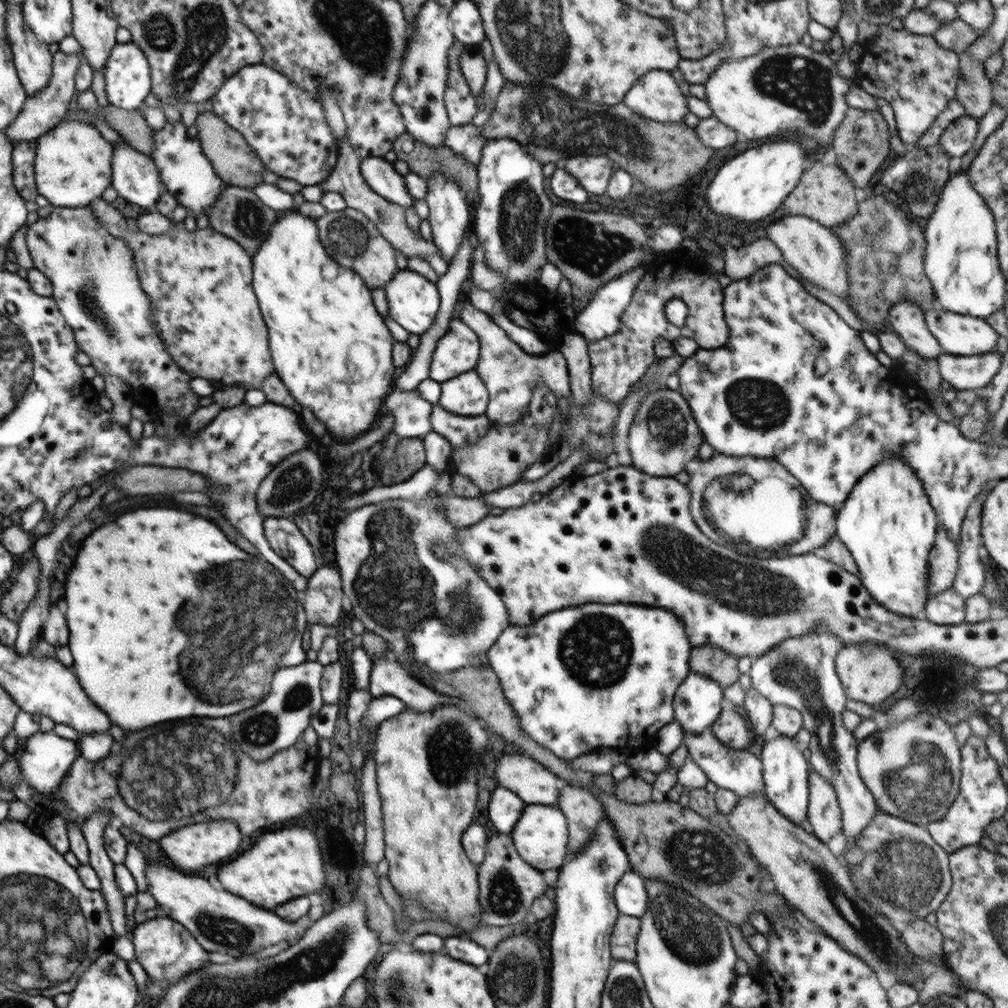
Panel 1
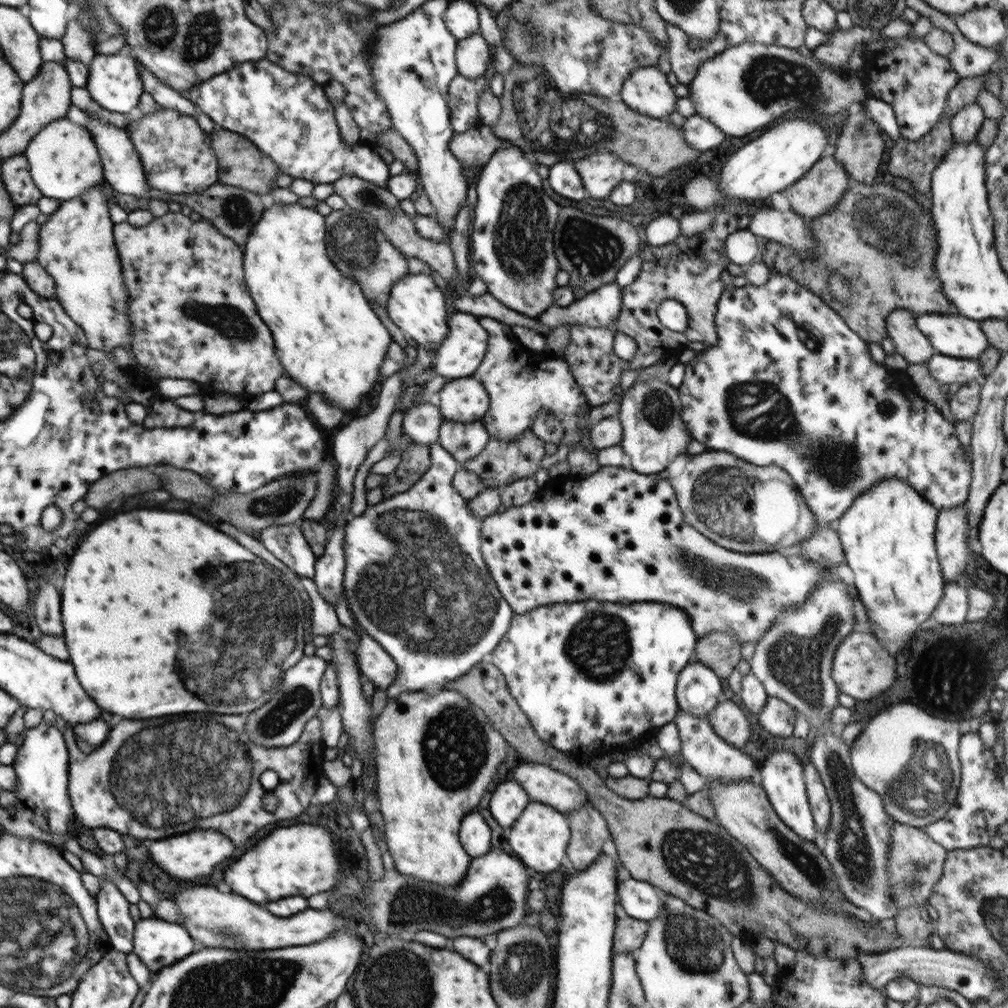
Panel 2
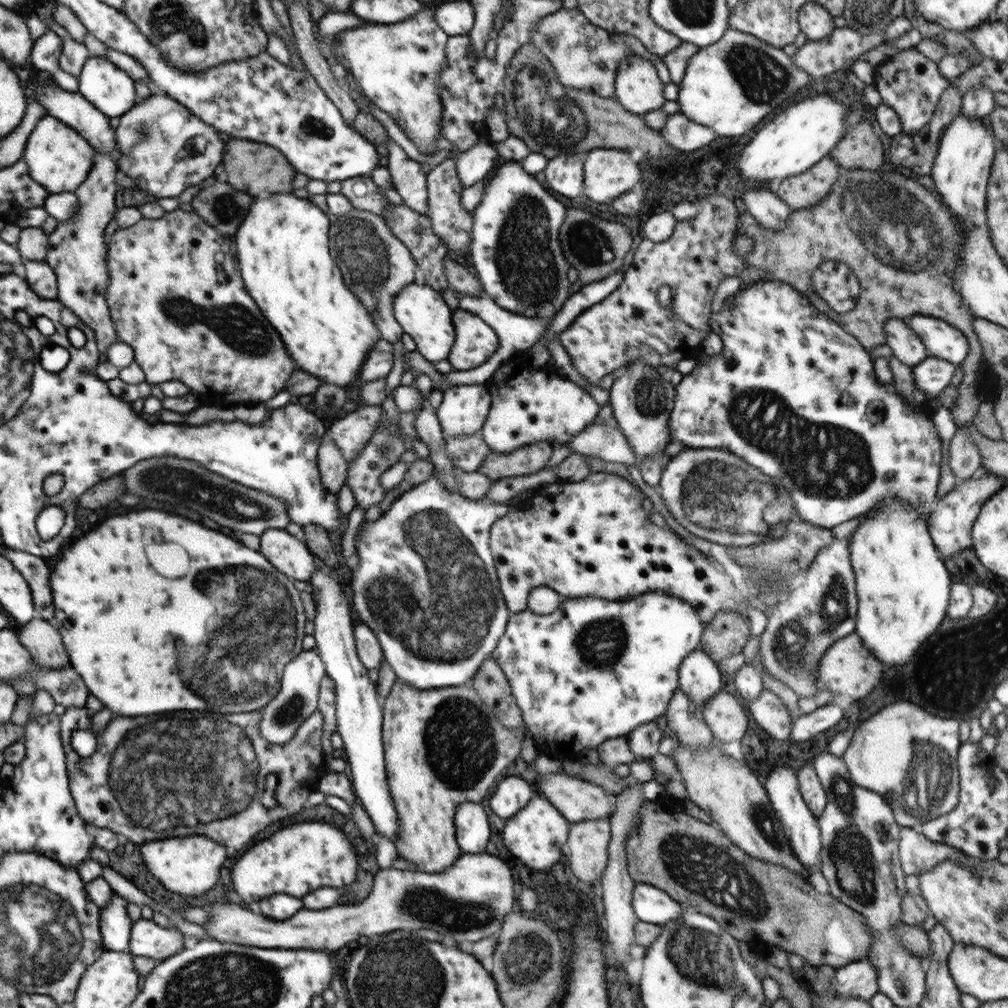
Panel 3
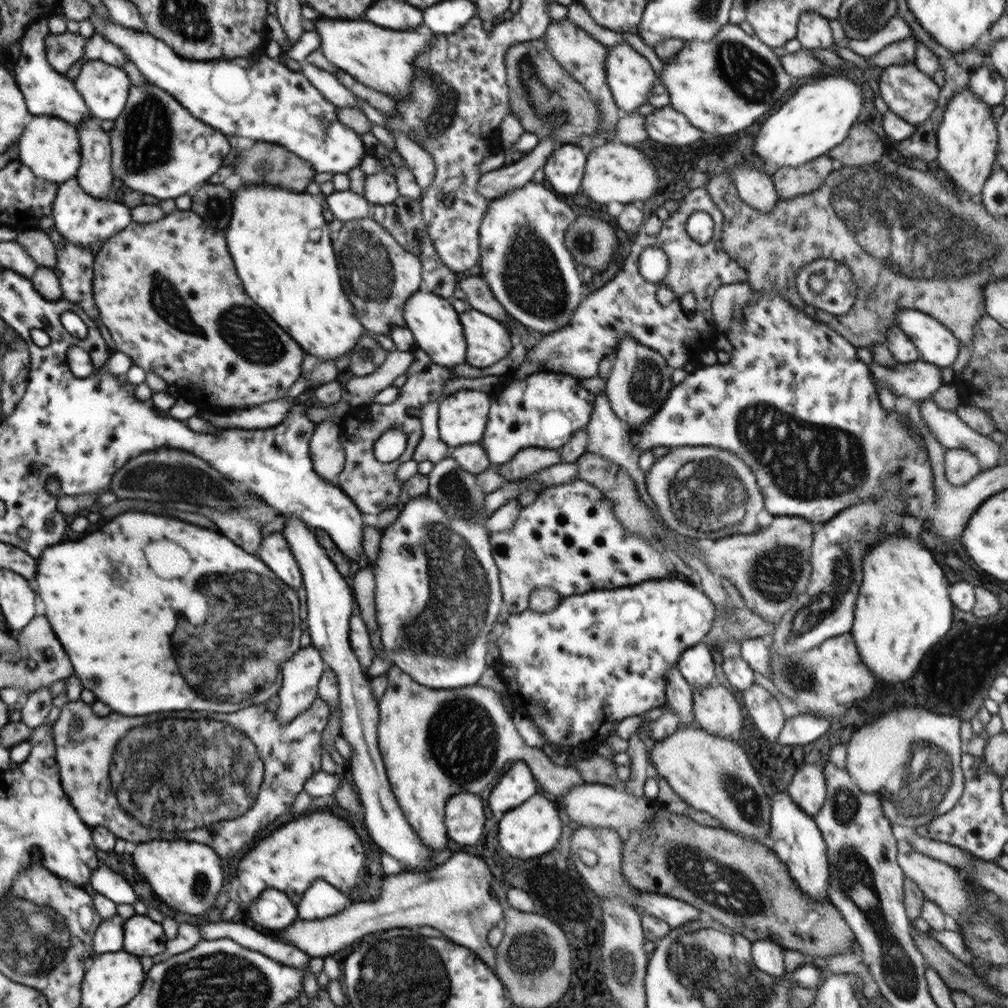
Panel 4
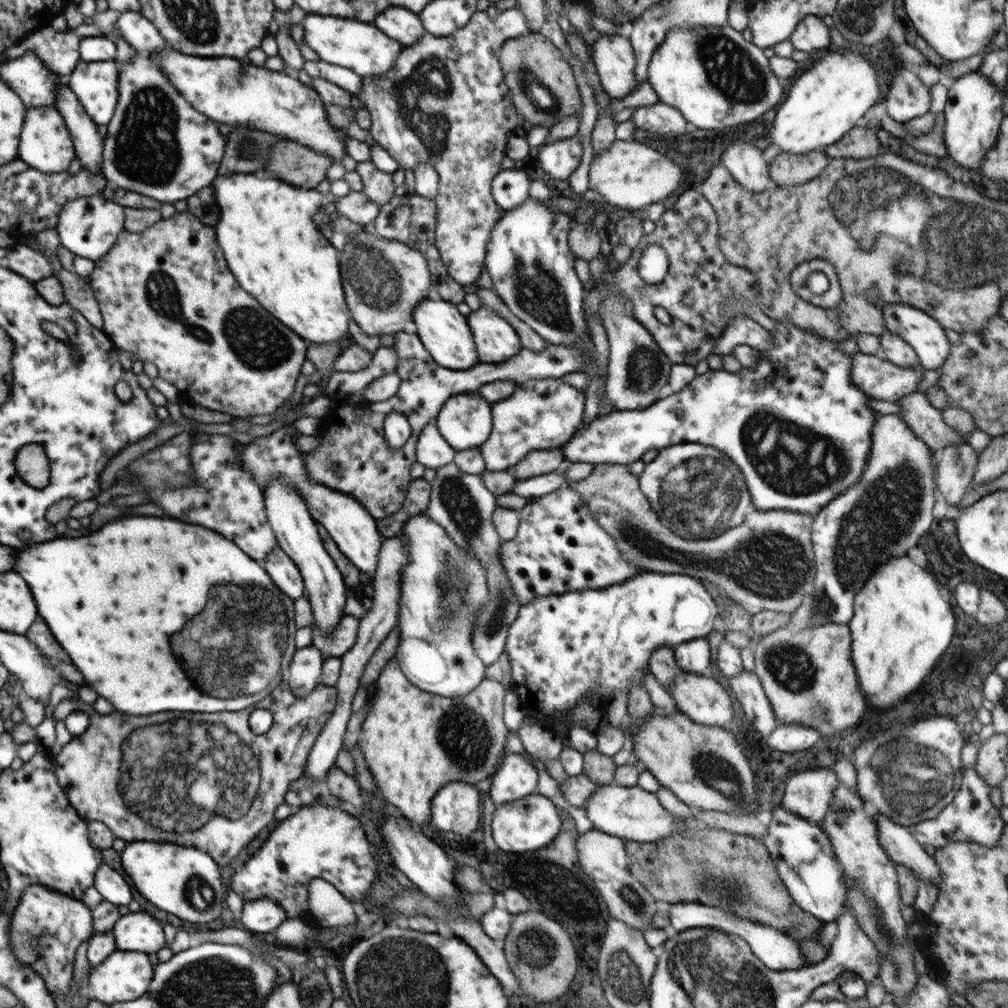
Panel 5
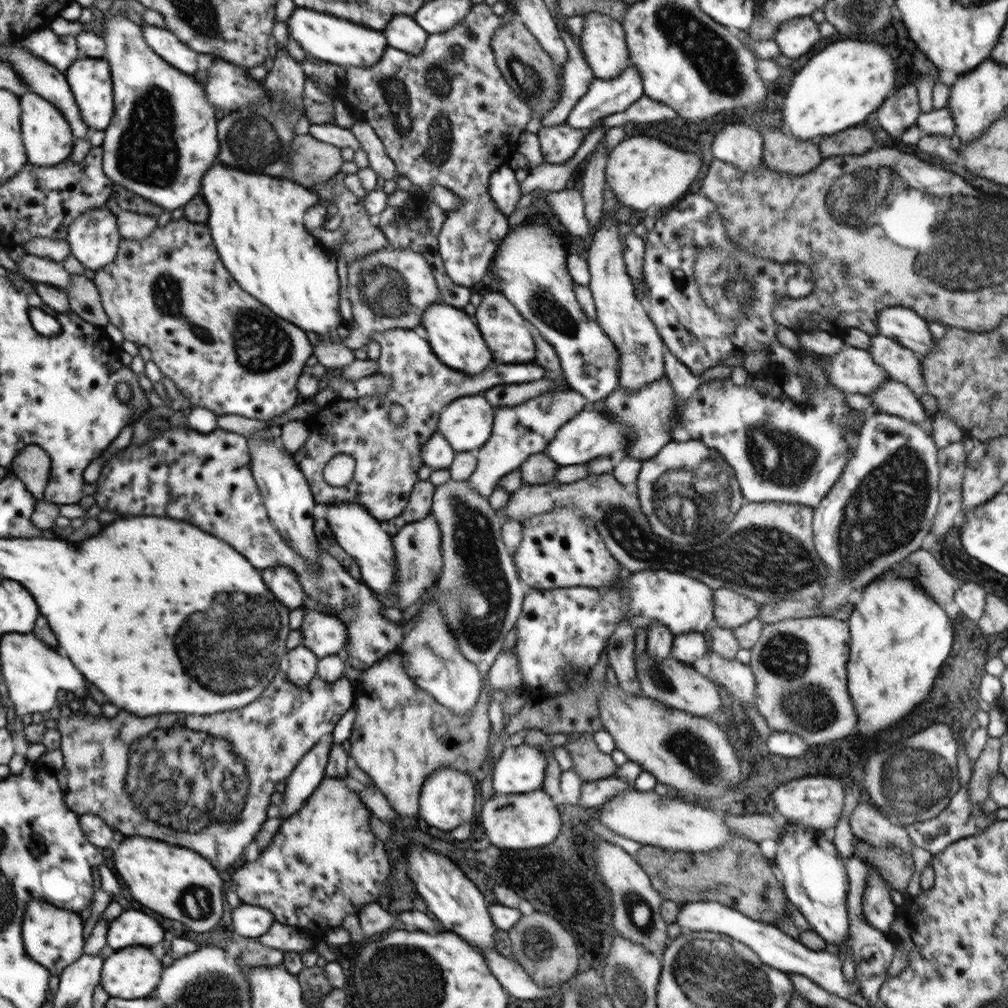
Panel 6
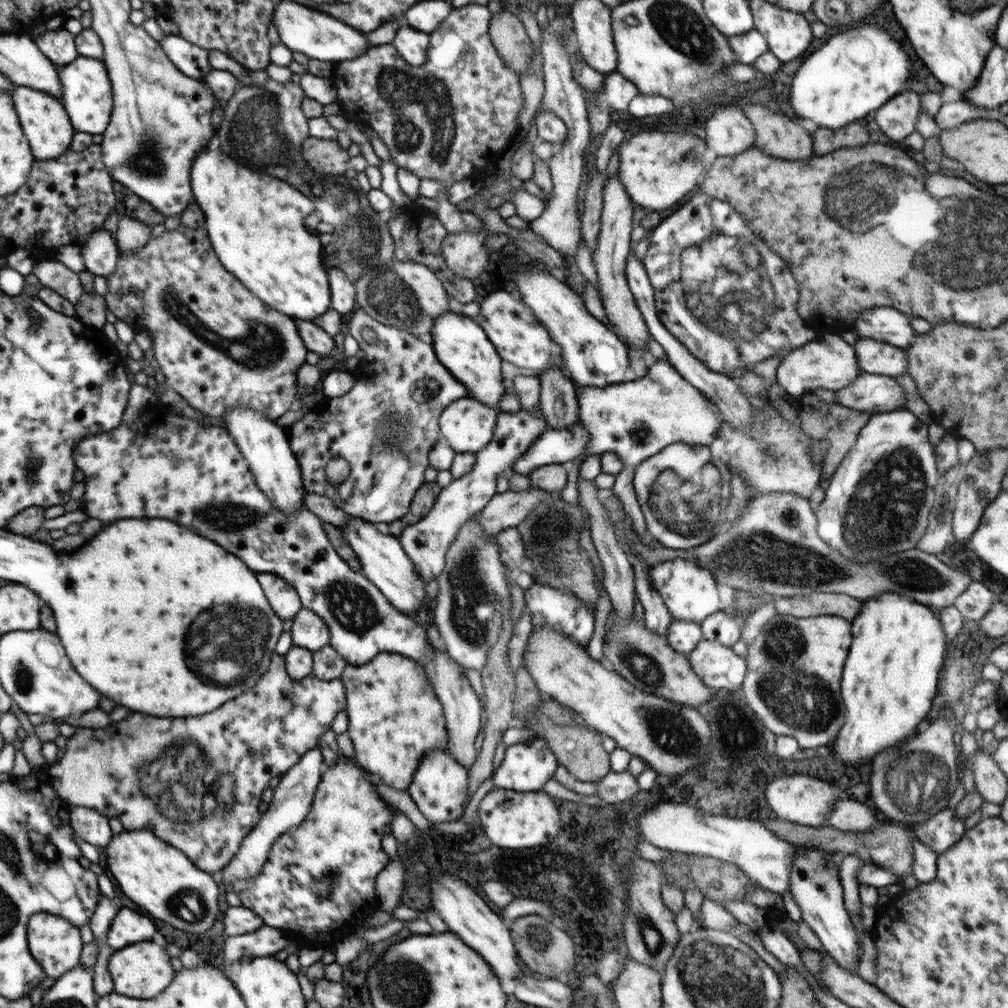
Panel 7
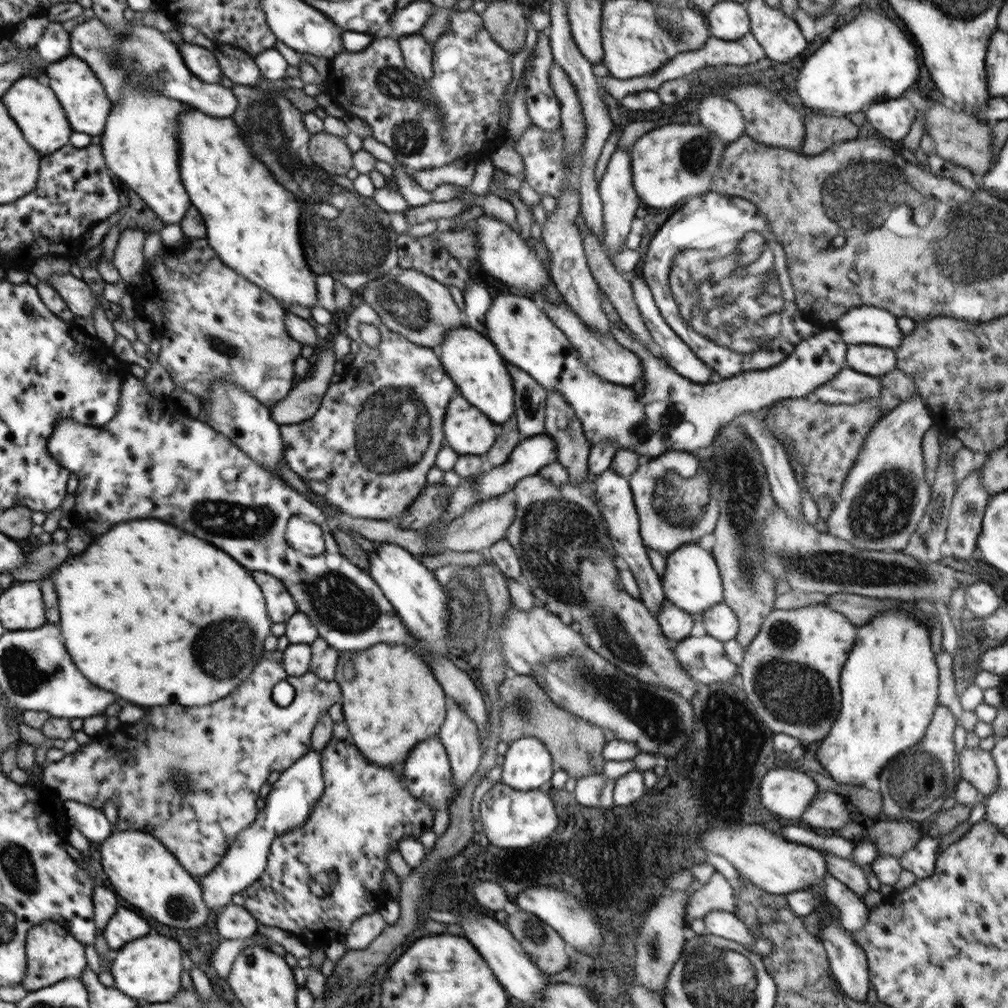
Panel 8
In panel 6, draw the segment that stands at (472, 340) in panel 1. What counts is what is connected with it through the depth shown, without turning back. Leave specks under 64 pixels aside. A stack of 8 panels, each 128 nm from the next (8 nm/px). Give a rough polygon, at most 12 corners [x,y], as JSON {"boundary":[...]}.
{"boundary":[[502,293],[474,321],[496,363],[535,360],[533,328]]}

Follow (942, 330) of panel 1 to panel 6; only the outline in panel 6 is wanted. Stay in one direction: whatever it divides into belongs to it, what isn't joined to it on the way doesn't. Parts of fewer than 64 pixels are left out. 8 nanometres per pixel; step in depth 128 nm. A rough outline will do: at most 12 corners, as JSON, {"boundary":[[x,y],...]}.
{"boundary":[[908,307],[877,314],[877,334],[918,356],[935,349],[925,318]]}

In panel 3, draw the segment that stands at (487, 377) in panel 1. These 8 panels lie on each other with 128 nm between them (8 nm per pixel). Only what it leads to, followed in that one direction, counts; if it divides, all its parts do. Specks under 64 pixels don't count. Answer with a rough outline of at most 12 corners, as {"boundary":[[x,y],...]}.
{"boundary":[[522,354],[486,385],[490,450],[565,444],[601,409]]}

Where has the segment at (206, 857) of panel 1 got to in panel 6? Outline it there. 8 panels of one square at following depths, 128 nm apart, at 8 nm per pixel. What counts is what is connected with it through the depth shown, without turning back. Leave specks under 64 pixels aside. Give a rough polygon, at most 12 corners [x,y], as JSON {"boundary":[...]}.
{"boundary":[[150,838],[113,854],[132,896],[208,932],[222,916],[215,866]]}

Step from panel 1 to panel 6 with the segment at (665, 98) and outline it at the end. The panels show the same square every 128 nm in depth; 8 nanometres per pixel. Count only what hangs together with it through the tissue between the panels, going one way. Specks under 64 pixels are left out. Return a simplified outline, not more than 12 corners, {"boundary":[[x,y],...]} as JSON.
{"boundary":[[584,13],[577,38],[593,75],[618,78],[631,64],[624,27]]}

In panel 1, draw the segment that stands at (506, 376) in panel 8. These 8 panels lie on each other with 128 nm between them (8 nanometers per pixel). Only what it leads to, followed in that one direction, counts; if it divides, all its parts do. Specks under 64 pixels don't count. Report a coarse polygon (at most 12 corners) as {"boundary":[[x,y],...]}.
{"boundary":[[409,268],[384,287],[389,316],[423,335],[439,312],[436,283]]}

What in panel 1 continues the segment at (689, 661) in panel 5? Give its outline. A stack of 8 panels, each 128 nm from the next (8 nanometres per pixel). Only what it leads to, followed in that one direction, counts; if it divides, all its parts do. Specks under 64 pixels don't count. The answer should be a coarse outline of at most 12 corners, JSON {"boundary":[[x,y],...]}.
{"boundary":[[691,671],[676,689],[674,720],[700,735],[718,718],[723,687]]}

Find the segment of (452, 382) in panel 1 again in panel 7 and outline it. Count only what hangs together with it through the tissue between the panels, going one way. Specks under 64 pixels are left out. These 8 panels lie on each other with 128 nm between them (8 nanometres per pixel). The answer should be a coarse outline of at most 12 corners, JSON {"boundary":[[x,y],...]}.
{"boundary":[[470,396],[441,412],[439,431],[456,454],[493,439],[497,413]]}

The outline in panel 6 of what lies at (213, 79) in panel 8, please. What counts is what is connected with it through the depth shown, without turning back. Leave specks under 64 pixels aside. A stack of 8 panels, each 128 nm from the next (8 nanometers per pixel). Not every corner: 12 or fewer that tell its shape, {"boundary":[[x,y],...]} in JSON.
{"boundary":[[142,25],[148,47],[192,76],[205,58],[168,29]]}

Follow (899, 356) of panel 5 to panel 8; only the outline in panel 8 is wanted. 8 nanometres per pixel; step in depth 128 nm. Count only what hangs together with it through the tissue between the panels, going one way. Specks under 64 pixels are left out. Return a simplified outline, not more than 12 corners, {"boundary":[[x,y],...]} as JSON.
{"boundary":[[850,345],[847,366],[880,378],[897,368],[895,351]]}

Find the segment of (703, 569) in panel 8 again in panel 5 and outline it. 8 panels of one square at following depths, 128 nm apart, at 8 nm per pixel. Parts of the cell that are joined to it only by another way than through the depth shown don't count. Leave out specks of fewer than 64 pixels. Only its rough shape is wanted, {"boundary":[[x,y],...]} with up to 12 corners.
{"boundary":[[641,571],[536,597],[505,642],[528,719],[564,740],[588,697],[707,637],[701,582]]}

